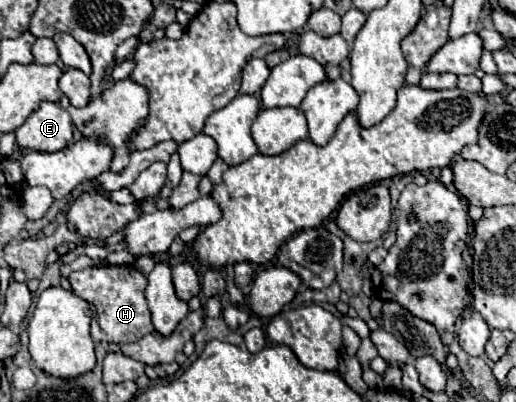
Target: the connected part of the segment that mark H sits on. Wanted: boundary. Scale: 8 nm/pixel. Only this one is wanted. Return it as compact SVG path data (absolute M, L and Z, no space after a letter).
M130 264L122 266L94 266L72 272L70 276L72 292L84 298L94 308L92 320L92 340L94 342L136 342L154 330L150 308L146 304L146 276Z

